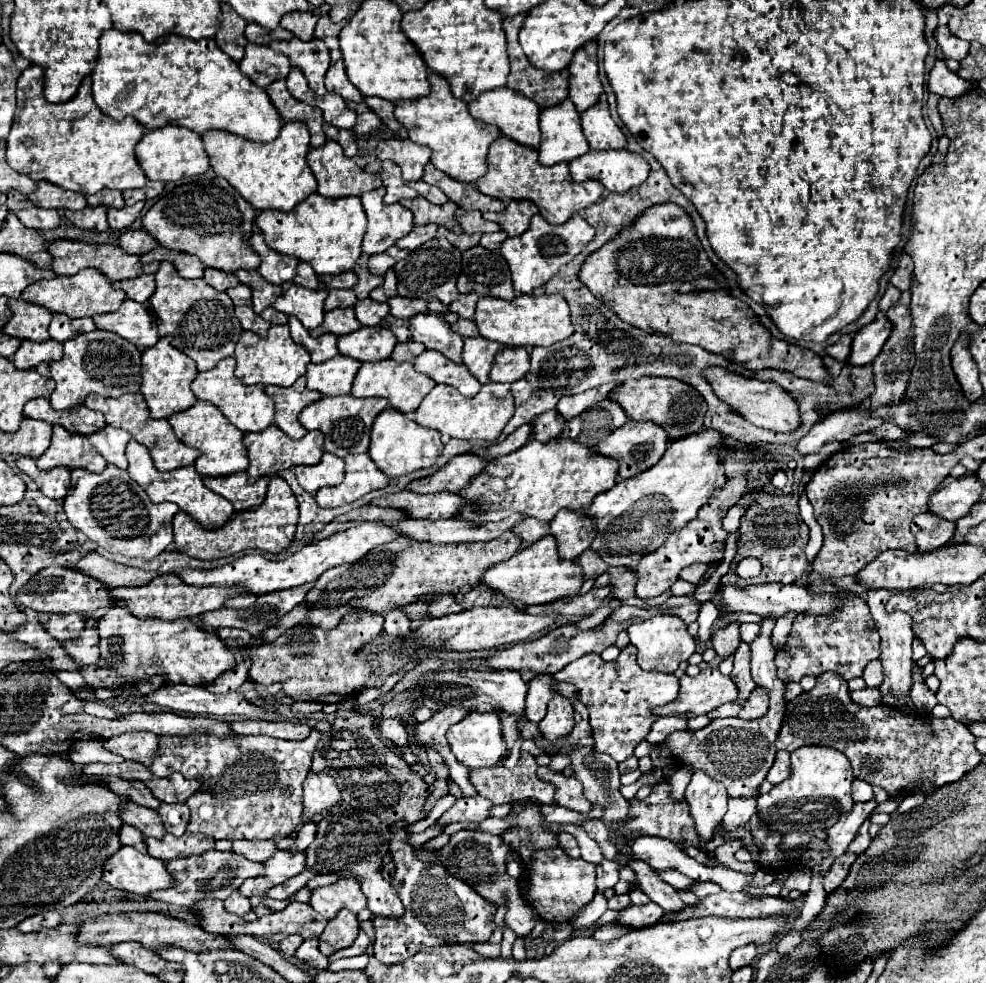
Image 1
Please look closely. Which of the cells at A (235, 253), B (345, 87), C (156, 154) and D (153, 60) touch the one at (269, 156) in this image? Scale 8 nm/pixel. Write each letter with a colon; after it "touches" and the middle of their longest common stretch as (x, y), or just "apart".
A: touches (237, 191)
B: apart
C: touches (205, 150)
D: touches (245, 138)

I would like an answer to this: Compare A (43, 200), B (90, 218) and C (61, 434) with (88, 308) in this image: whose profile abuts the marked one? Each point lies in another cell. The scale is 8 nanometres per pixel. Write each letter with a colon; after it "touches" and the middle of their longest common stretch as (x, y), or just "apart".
A: apart
B: apart
C: apart

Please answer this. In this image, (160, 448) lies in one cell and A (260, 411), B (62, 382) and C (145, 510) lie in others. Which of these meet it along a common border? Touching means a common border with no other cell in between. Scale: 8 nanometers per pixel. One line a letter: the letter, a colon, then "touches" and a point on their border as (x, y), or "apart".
A: apart
B: touches (108, 397)
C: apart

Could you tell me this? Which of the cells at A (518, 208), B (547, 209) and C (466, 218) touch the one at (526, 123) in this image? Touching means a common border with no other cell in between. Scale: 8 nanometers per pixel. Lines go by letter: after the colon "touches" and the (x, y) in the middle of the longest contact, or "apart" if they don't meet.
A: apart
B: touches (519, 142)
C: apart

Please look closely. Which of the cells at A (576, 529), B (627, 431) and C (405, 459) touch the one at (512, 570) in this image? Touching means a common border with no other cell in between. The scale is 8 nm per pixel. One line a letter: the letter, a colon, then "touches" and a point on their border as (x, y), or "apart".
A: touches (557, 550)
B: apart
C: apart

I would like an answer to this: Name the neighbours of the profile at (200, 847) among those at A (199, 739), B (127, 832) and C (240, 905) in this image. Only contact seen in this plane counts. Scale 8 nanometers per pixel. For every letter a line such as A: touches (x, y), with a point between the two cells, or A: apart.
A: touches (202, 834)
B: touches (145, 845)
C: apart

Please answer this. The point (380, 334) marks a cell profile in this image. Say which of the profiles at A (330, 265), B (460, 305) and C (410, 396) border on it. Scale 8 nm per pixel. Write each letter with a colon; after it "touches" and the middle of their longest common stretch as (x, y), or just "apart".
A: apart
B: apart
C: touches (375, 361)

